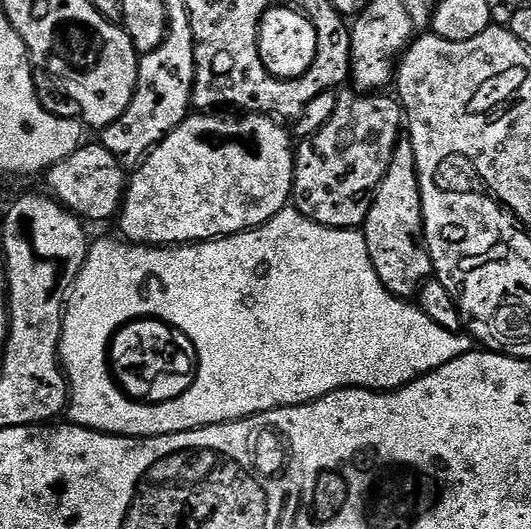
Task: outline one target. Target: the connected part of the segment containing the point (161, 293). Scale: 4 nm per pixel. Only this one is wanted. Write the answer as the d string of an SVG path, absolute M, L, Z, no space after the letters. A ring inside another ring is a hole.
M288 206L279 211L273 218L265 221L260 228L250 228L247 232L238 232L232 236L221 236L218 240L201 240L194 244L180 244L178 246L152 246L150 244L134 245L122 238L116 240L99 240L90 245L87 257L77 274L70 293L65 301L63 313L63 329L59 339L59 359L63 369L63 375L67 377L69 385L69 403L66 415L70 423L79 425L80 428L91 428L94 432L102 432L112 436L134 436L146 438L149 436L168 436L174 432L192 432L194 428L208 428L214 424L234 424L237 420L248 420L251 416L259 416L263 412L272 412L274 408L295 408L299 404L313 404L322 396L328 396L331 392L340 392L342 388L369 388L376 392L393 392L396 388L403 388L412 384L417 378L425 374L437 371L445 362L453 362L453 358L461 358L466 352L472 351L473 341L470 336L459 332L450 332L443 329L424 314L422 309L406 299L389 294L377 278L377 270L373 270L373 258L369 258L369 246L365 242L362 231L350 228L326 228L317 226L309 218L302 216L294 206Z

